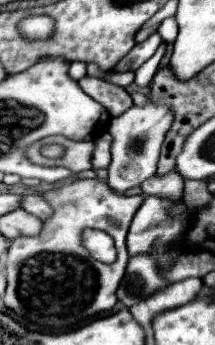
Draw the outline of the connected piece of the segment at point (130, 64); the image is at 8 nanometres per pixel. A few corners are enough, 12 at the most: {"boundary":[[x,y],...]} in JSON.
{"boundary":[[160,34],[136,44],[116,72],[138,70],[160,46]]}

